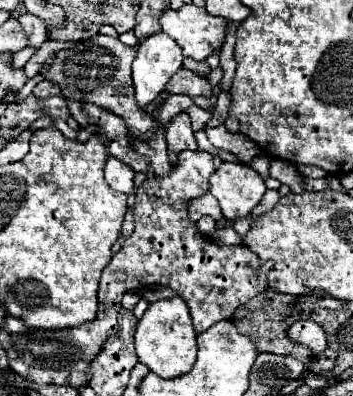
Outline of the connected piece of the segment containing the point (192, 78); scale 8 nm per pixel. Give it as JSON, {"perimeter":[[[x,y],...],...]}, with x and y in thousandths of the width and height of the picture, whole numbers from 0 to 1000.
{"perimeter":[[[513,174],[501,189],[484,194],[484,205],[473,210],[473,220],[456,240],[484,240],[484,235],[513,235],[513,240],[535,240],[535,245],[558,245],[558,240],[598,245],[603,225],[598,225],[586,194],[569,194],[535,174]]]}

